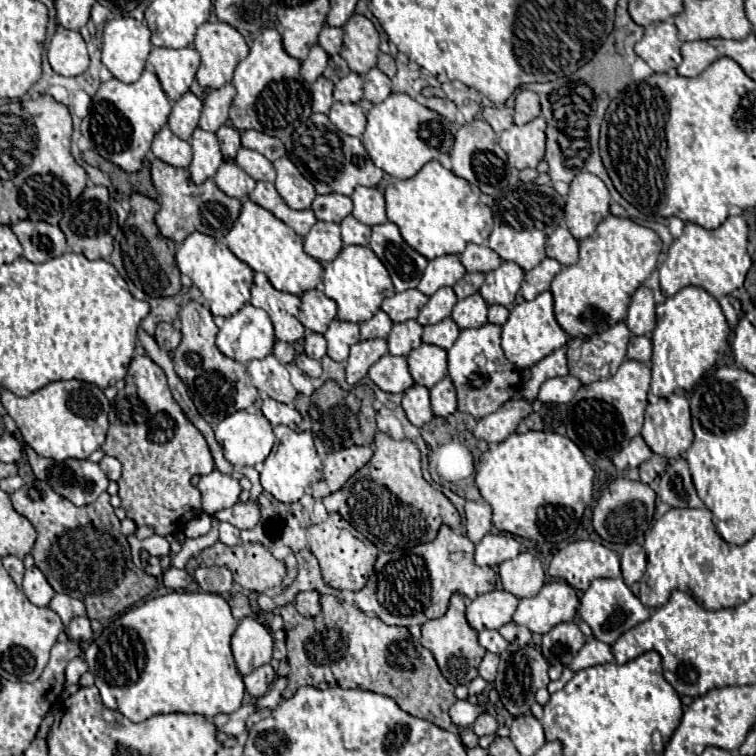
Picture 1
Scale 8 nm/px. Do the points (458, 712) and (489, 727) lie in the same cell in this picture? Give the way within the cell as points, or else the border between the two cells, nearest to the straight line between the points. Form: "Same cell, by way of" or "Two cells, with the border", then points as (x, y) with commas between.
Two cells, with the border (471, 728), (473, 726), (473, 723), (477, 720), (477, 717), (479, 717), (479, 715), (492, 712)

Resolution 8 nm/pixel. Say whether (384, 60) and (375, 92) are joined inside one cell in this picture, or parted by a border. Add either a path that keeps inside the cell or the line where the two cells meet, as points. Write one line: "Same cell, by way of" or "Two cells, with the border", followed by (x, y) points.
Two cells, with the border (376, 66), (383, 73), (385, 73), (385, 75), (387, 75), (389, 79), (392, 80)

